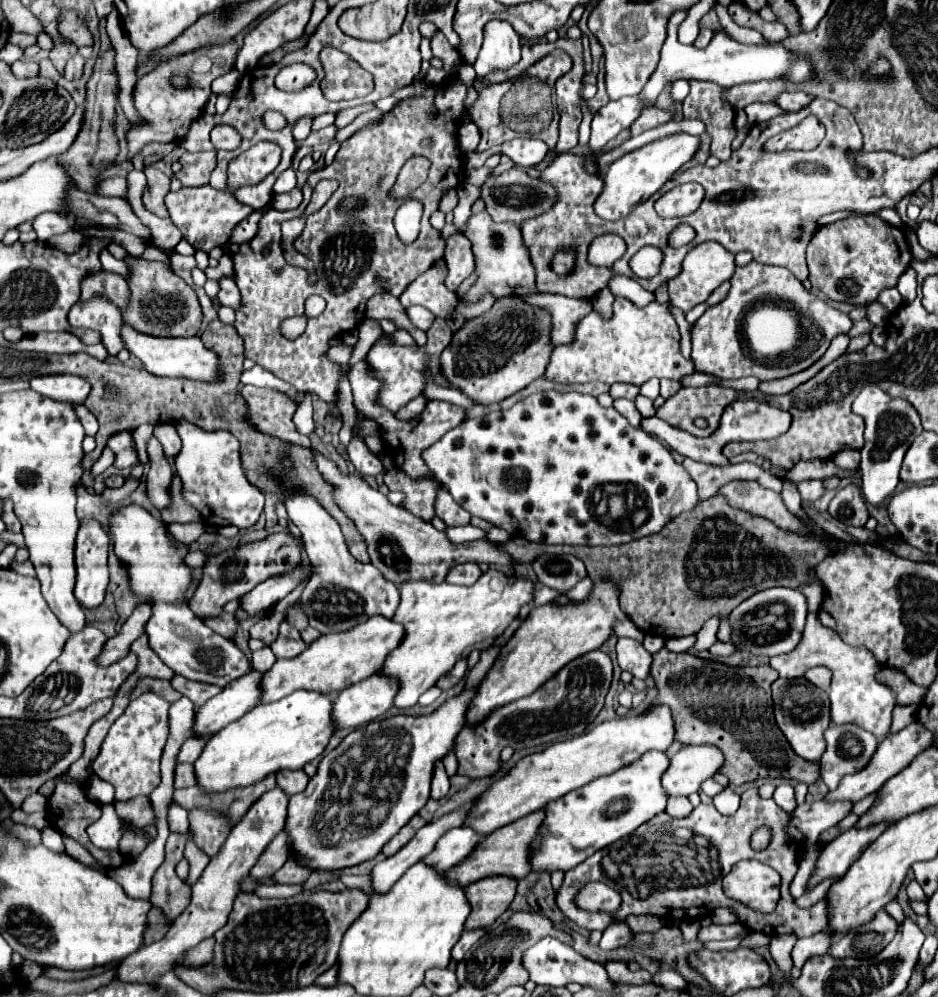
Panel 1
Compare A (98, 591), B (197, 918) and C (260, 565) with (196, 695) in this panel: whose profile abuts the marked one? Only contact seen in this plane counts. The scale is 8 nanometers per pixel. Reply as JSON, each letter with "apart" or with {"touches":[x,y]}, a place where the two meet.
{"A":"apart","B":"apart","C":"apart"}

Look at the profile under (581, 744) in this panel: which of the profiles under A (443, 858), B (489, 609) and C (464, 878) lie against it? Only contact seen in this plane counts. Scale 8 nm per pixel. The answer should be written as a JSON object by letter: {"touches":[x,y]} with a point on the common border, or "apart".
{"A":{"touches":[476,829]},"B":"apart","C":{"touches":[514,820]}}

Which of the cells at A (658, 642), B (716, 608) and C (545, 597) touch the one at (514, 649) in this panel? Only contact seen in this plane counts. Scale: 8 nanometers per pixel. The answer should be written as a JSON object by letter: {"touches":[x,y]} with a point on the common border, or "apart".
{"A":"apart","B":{"touches":[618,596]},"C":{"touches":[544,604]}}

